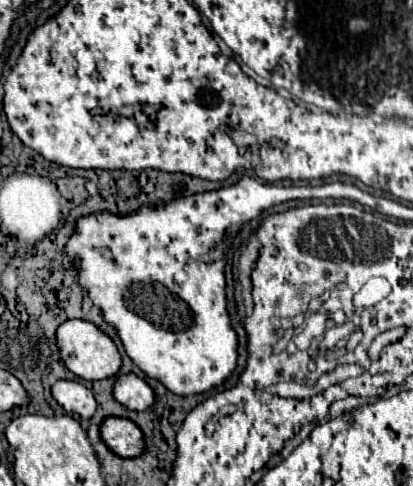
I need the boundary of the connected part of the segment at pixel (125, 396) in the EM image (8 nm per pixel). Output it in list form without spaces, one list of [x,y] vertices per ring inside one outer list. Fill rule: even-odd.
[[[137,374],[119,376],[115,382],[113,396],[117,402],[121,402],[129,410],[137,410],[137,412],[147,410],[155,402],[153,388],[143,378],[139,378]]]

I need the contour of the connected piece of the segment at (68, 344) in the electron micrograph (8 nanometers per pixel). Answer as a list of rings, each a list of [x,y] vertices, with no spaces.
[[[87,320],[63,322],[57,328],[57,342],[61,348],[61,356],[65,360],[65,366],[85,380],[111,378],[121,368],[121,354],[117,350],[117,344],[107,334],[103,334],[93,322],[87,322]]]

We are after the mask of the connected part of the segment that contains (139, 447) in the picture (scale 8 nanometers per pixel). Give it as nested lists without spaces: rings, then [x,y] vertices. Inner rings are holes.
[[[105,418],[101,424],[101,438],[111,452],[123,458],[135,458],[145,450],[143,432],[129,418]]]

